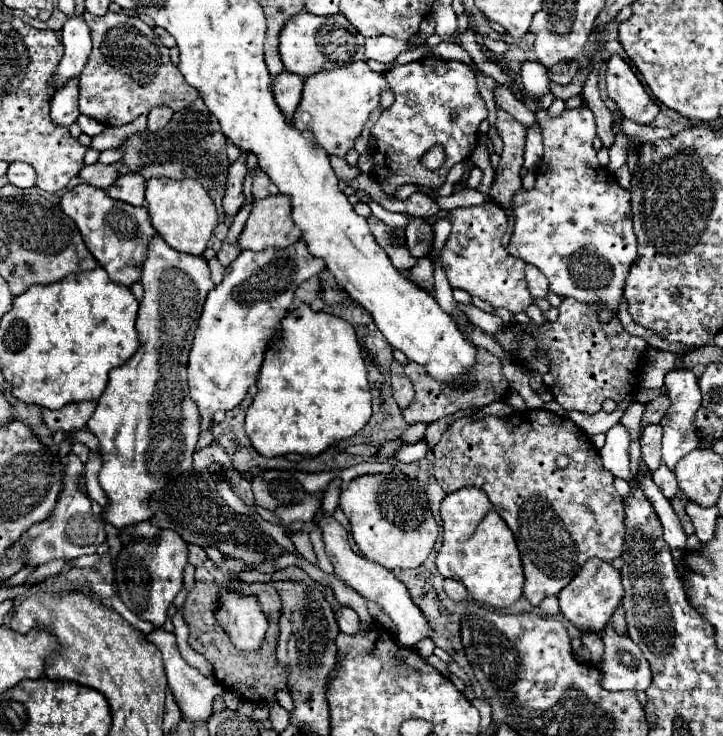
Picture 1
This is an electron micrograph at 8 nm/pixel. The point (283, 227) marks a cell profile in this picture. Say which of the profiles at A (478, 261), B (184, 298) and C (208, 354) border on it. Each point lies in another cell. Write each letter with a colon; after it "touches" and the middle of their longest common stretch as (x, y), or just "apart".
A: apart
B: apart
C: touches (270, 248)

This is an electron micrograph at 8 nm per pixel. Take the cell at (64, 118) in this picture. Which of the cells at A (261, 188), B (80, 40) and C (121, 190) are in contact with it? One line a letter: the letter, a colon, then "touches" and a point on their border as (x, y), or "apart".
A: apart
B: touches (66, 84)
C: apart

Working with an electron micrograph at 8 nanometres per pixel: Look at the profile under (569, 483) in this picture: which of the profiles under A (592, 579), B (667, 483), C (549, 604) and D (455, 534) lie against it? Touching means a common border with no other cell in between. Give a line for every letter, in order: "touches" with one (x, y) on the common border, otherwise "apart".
A: touches (579, 571)
B: apart
C: touches (545, 598)
D: touches (505, 524)

